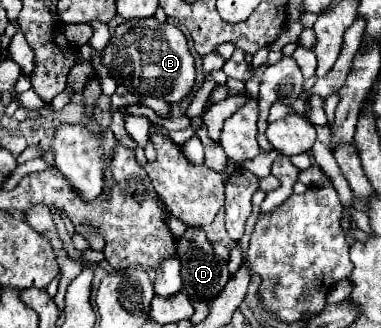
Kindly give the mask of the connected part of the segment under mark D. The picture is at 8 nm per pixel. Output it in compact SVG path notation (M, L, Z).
M187 229L177 245L181 257L183 291L197 301L213 301L229 281L227 261L221 261L209 245L205 231Z

